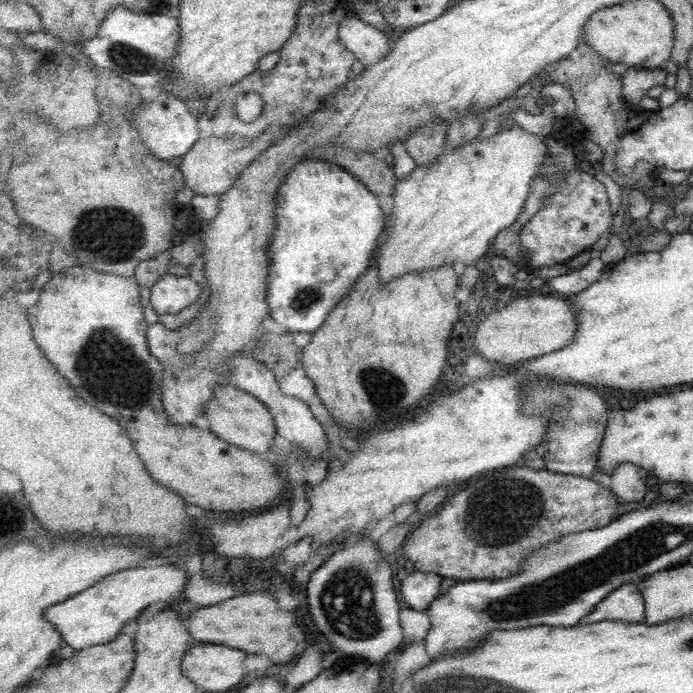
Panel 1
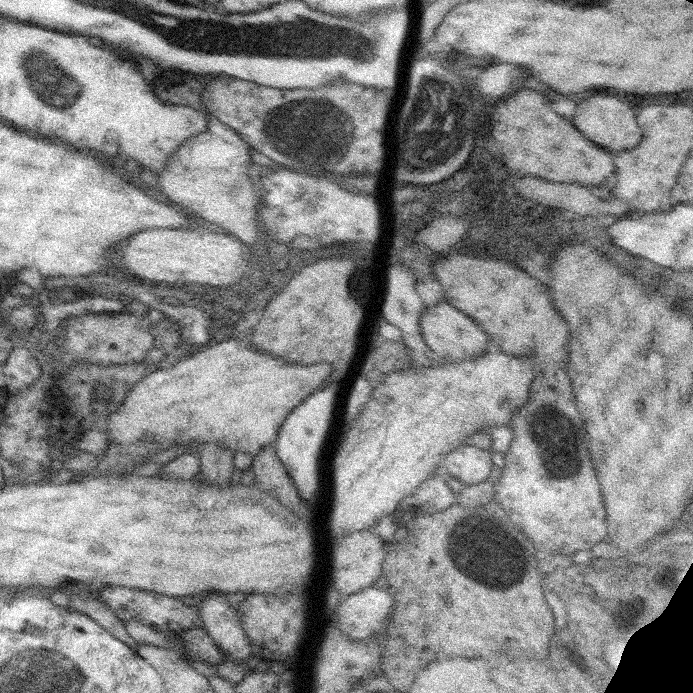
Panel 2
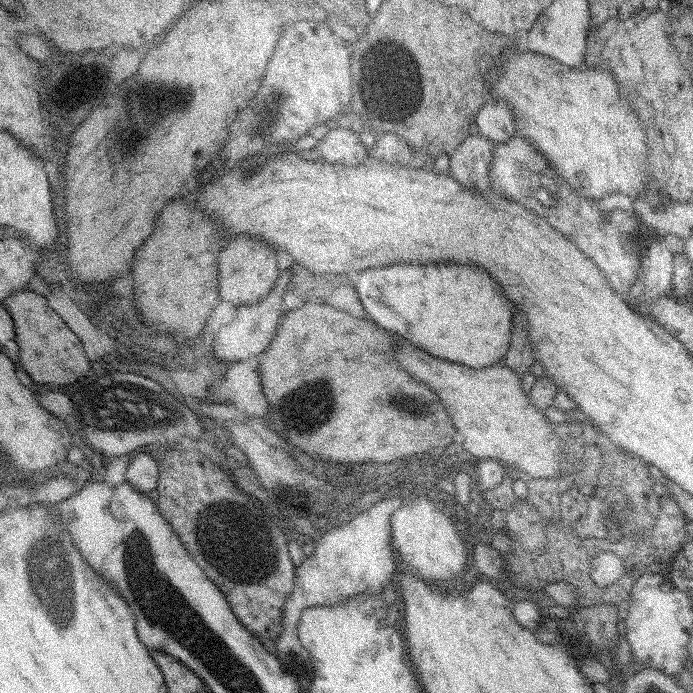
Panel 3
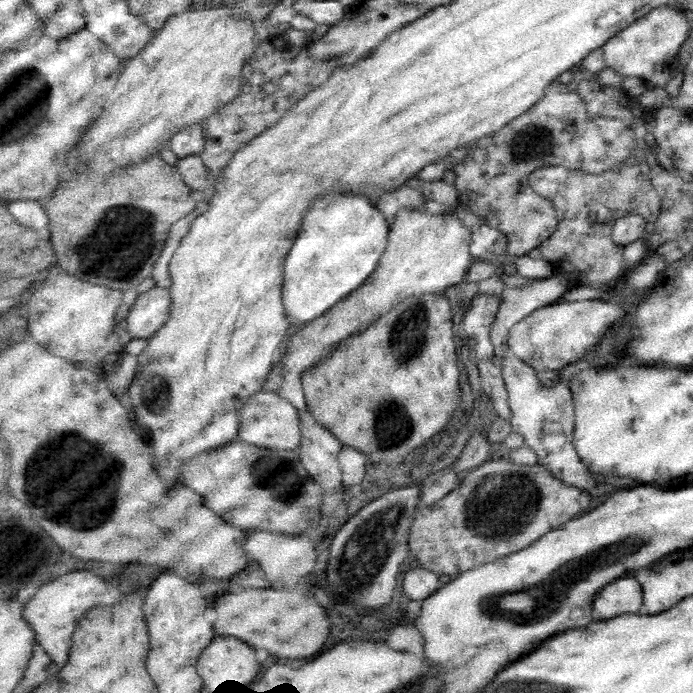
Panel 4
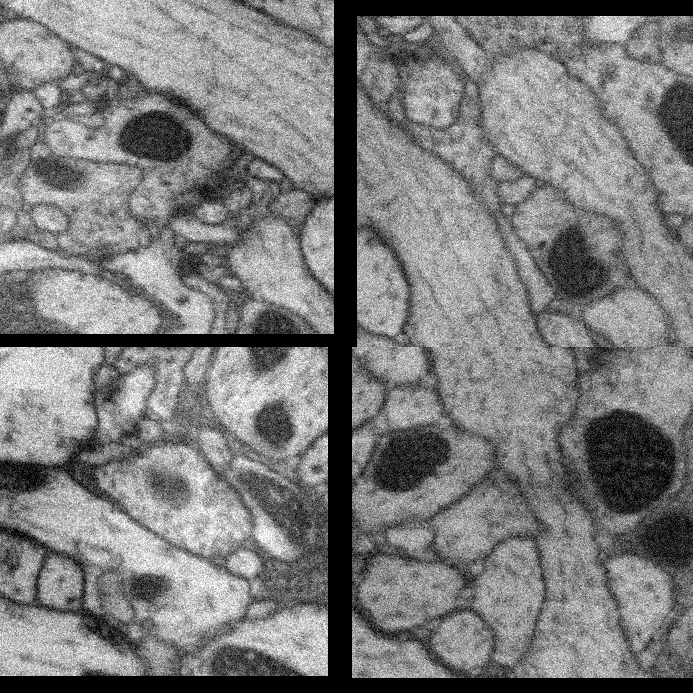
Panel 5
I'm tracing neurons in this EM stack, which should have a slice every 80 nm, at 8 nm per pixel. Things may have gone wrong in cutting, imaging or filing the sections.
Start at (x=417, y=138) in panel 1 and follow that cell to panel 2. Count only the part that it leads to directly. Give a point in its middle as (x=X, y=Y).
(x=215, y=461)

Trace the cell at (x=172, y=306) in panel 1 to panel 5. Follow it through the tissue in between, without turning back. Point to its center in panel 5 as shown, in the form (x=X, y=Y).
(x=566, y=336)

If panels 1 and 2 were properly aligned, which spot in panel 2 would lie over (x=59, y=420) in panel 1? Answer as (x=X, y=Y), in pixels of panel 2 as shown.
(x=625, y=430)

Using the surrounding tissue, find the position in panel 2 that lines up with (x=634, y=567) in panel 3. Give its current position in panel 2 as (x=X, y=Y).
(x=9, y=385)

